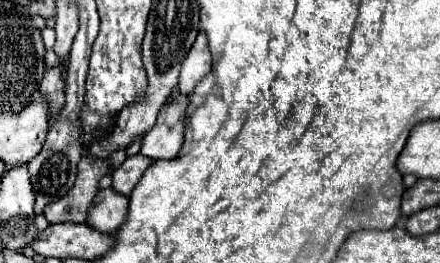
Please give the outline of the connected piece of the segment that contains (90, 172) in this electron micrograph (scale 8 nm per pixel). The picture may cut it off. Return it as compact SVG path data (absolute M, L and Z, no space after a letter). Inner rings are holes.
M85 153L81 155L77 169L75 185L61 199L45 207L43 213L49 223L85 223L93 197L99 191L99 181L111 167L107 161L97 161Z

